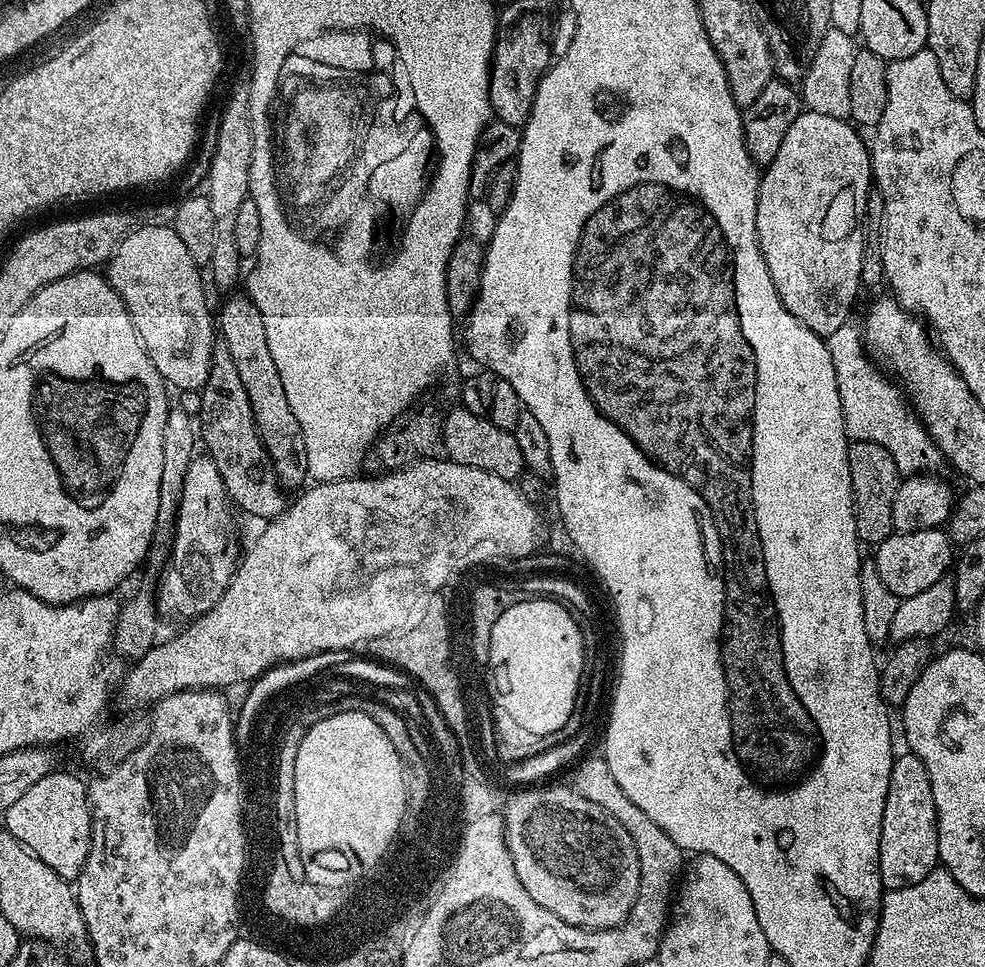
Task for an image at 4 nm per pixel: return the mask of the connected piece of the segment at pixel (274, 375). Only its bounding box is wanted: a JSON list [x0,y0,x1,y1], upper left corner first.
[219,296,309,489]

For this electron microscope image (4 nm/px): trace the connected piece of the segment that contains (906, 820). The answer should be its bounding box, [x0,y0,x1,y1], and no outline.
[880,751,940,889]

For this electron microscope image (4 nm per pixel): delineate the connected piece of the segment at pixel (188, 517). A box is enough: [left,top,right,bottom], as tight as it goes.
[158,454,238,622]

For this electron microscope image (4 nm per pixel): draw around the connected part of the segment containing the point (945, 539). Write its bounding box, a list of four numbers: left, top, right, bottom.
[874,527,954,598]

